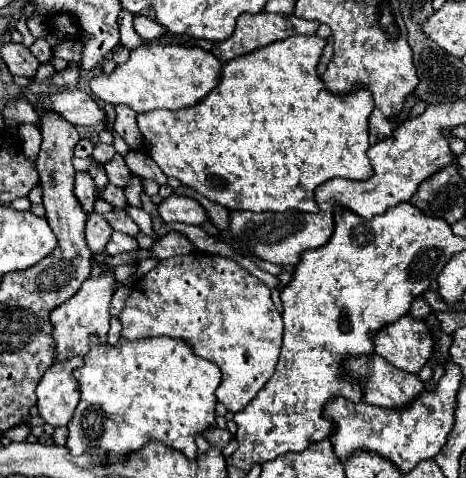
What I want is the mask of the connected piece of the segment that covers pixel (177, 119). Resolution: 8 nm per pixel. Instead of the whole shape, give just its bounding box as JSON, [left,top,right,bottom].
[138,36,374,212]

